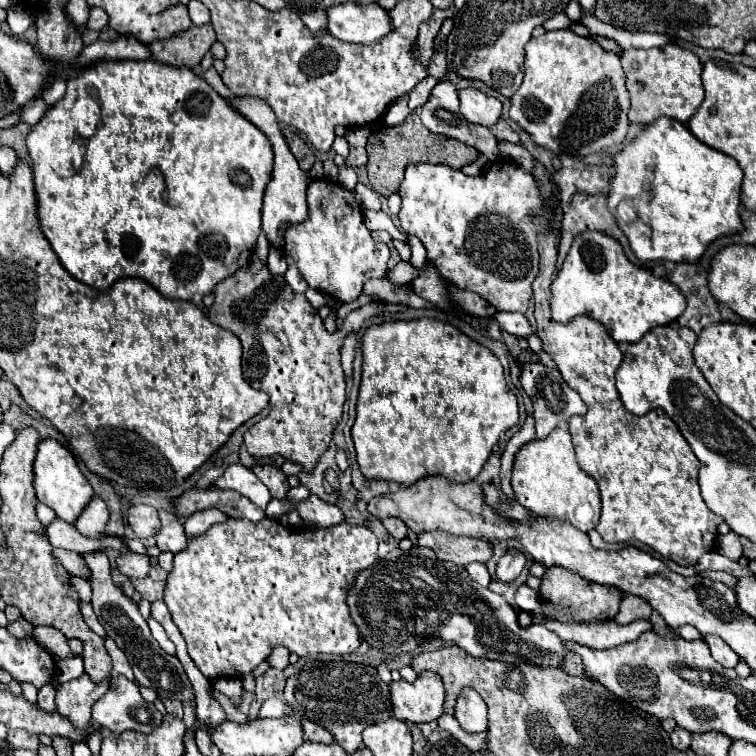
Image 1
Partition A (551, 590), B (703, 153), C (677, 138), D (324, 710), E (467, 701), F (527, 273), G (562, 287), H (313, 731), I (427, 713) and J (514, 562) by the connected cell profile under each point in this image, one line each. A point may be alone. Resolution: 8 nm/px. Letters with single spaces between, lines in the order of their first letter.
A
B C
D
E
F
G
H
I
J

